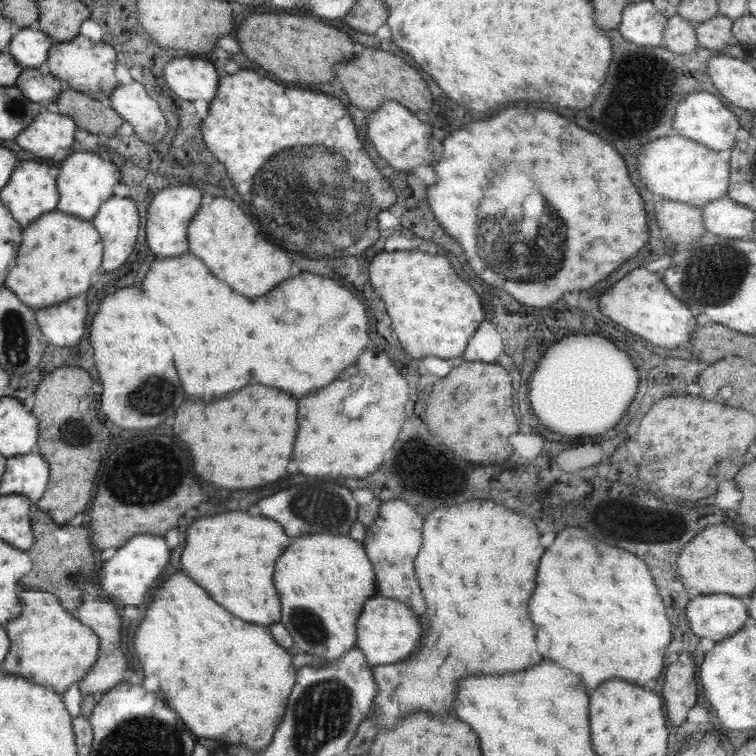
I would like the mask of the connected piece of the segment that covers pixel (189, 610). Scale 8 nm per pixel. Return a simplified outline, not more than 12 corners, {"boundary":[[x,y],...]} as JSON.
{"boundary":[[187,576],[133,640],[199,740],[259,752],[295,684],[269,628]]}

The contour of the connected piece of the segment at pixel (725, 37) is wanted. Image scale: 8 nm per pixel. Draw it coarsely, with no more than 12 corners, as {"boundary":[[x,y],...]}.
{"boundary":[[719,14],[694,27],[698,45],[725,50],[737,42]]}

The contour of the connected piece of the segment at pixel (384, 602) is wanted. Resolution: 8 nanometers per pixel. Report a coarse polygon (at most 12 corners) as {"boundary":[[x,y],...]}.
{"boundary":[[376,595],[355,620],[371,666],[403,661],[422,634],[401,601]]}

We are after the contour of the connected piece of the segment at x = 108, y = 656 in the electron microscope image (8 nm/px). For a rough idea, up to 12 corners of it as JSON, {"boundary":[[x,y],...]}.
{"boundary":[[85,602],[77,620],[97,635],[97,658],[77,682],[97,697],[121,683],[127,660],[121,618],[109,602]]}

